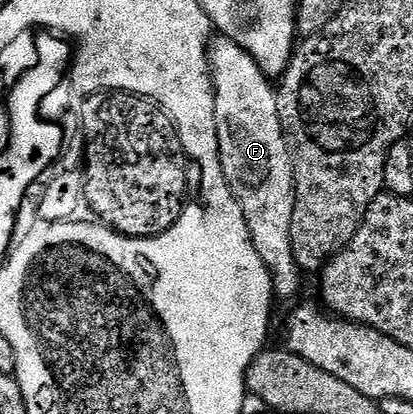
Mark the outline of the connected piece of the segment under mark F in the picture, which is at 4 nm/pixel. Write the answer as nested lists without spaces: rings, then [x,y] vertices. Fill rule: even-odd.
[[[224,37],[214,38],[210,42],[207,48],[207,70],[212,75],[213,83],[217,134],[215,159],[221,162],[220,178],[237,202],[255,253],[259,255],[263,265],[267,265],[269,274],[277,281],[293,279],[299,275],[297,262],[293,259],[290,233],[293,216],[293,163],[289,159],[289,146],[285,143],[285,134],[279,121],[274,84],[269,84],[270,76],[261,70],[261,66],[239,44]]]

